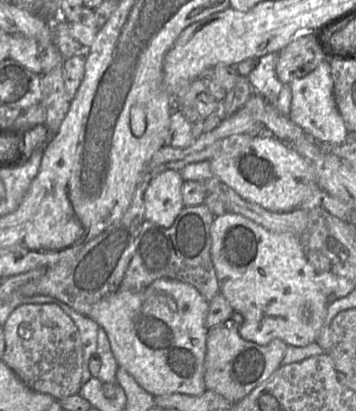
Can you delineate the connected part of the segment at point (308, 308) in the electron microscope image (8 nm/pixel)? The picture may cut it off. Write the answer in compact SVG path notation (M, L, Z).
M231 212L215 217L210 235L211 258L220 293L234 312L244 317L240 336L259 345L266 345L276 338L293 346L316 342L326 324L329 300L315 282L319 273L308 261L298 236L267 230Z

